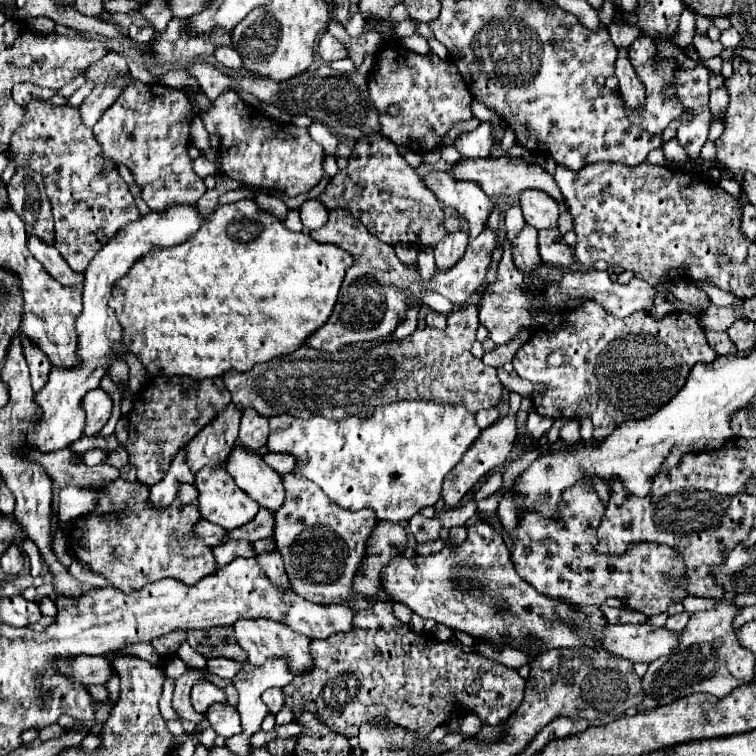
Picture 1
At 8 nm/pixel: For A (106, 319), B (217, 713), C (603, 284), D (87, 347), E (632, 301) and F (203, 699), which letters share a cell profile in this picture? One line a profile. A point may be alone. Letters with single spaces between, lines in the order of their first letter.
A D
B
C E
F

